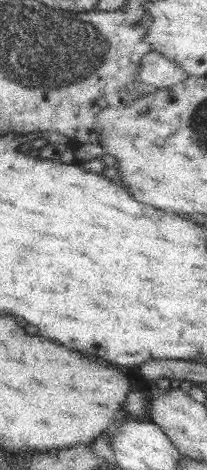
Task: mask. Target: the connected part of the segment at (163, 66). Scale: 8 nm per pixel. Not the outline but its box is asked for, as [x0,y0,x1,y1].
[138,51,190,91]

